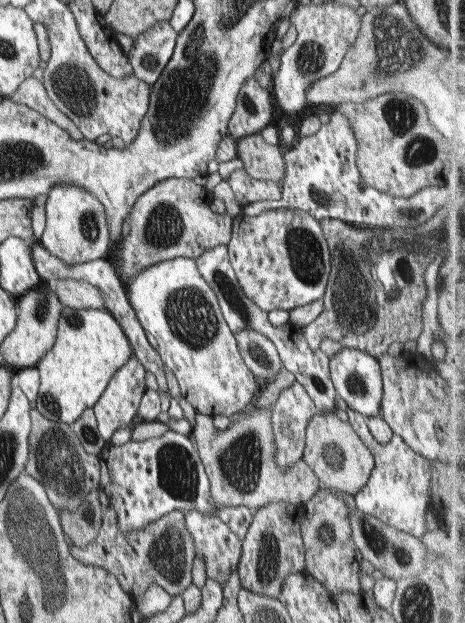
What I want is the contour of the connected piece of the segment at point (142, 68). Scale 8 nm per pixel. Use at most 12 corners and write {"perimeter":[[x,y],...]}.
{"perimeter":[[170,20],[135,37],[127,55],[134,76],[153,85],[178,33]]}

